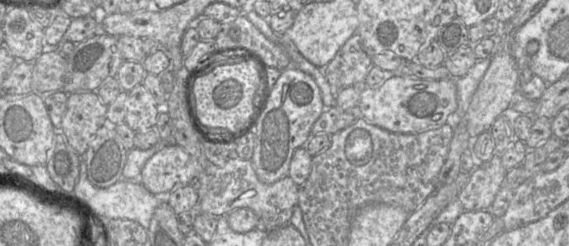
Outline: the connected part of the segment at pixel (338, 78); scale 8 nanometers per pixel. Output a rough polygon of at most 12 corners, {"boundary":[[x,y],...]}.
{"boundary":[[357,32],[322,69],[334,97],[364,86],[374,54]]}

